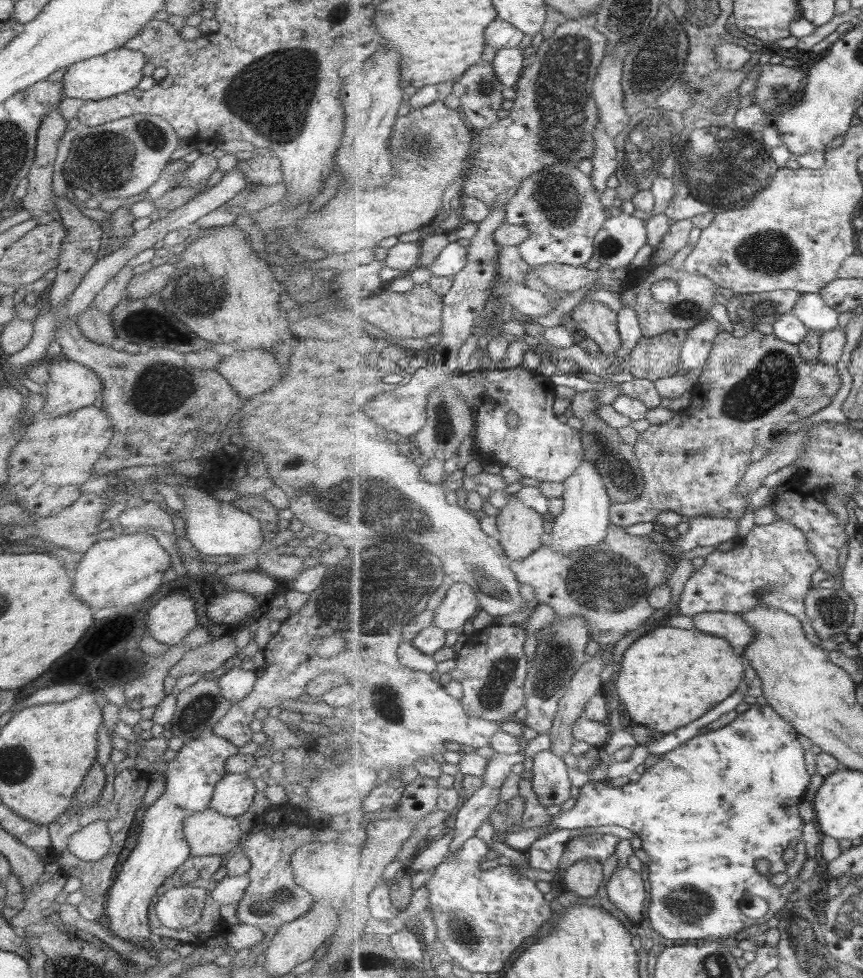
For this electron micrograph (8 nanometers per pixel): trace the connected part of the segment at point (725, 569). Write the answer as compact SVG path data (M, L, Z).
M777 515L776 521L769 525L755 525L743 546L729 551L720 549L713 552L706 551L704 554L705 565L692 573L681 594L681 600L678 603L680 615L683 614L692 618L704 614L704 612L731 612L742 615L742 612L750 612L750 610L756 610L760 606L782 608L782 610L799 617L804 630L806 630L808 640L819 644L821 637L814 629L813 620L808 616L807 598L814 588L812 580L814 580L814 574L820 569L820 560L810 548L808 536L800 527Z

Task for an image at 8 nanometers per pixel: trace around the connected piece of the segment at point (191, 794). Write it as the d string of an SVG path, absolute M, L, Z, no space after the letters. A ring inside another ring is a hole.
M212 734L184 744L168 761L165 790L144 812L138 844L122 865L113 886L109 888L106 916L112 935L138 944L143 944L149 938L152 932L148 918L151 903L159 895L164 880L172 876L178 866L184 864L191 855L183 832L184 820L190 814L202 812L209 807L216 784L227 774L226 760L238 752L239 748L232 742Z

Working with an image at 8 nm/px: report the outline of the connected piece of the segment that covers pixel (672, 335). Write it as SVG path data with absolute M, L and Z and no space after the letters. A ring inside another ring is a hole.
M687 330L670 331L657 337L645 336L635 347L631 373L635 378L653 381L677 376L682 369L682 354L688 339Z

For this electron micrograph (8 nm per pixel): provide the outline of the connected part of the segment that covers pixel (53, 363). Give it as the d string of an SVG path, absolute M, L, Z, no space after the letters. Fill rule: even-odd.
M63 357L58 359L49 359L46 361L50 380L44 385L46 403L44 403L43 414L52 414L52 416L62 416L79 408L84 408L94 404L96 398L102 397L104 384L100 376L82 364L70 361Z

